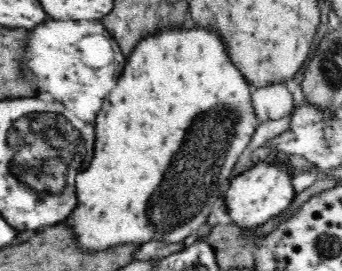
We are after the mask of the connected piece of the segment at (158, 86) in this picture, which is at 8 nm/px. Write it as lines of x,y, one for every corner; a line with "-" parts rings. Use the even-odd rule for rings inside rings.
183,28
183,30
165,30
165,32
155,32
155,34
145,36
143,42
139,42
137,50
133,50
129,62
125,64
125,70
119,78
119,84
107,96
107,104
97,114
97,122
95,122
97,140
95,140
95,156
91,160
91,166
85,172
77,174
77,182
75,182
77,204
75,210
71,211
65,221
71,229
72,236
76,238
80,250
89,254
89,252
104,251
121,244
142,246
151,240
167,243
181,242
187,236
195,234
195,230
205,224
217,198
229,188
229,183
225,184
225,182
231,176
237,158
247,148
251,136
259,125
251,100
251,88
247,86
243,74
229,62
227,50
213,30

